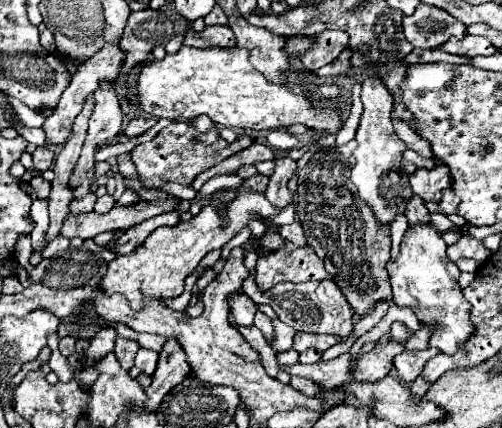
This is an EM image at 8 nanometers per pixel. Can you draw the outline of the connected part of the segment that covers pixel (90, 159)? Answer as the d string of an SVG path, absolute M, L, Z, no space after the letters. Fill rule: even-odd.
M106 81L100 83L100 89L94 91L94 99L96 99L96 107L90 117L88 135L86 135L80 159L70 175L70 191L74 191L88 177L90 169L94 167L96 147L114 139L116 133L120 133L122 111L118 105L114 83L106 83Z

